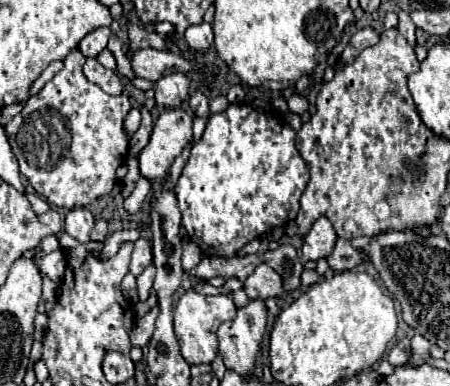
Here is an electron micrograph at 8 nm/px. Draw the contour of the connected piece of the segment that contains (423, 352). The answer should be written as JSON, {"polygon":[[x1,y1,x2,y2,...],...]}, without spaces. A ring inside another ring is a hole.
{"polygon":[[415,334,413,338,411,338,411,354,409,354,409,366,421,366,421,364,429,364,429,354,431,354,431,344,423,338,423,336,419,336,419,334]]}

